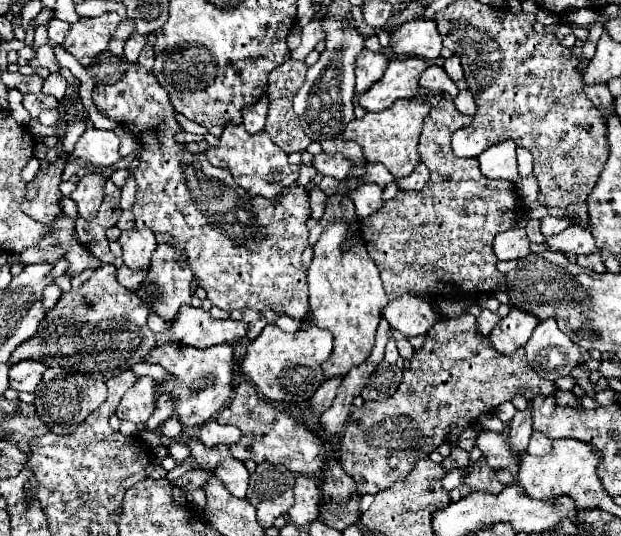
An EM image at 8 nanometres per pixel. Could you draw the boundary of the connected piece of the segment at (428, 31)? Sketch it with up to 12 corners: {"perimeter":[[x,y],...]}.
{"perimeter":[[413,19],[391,37],[395,55],[439,59],[433,21]]}

